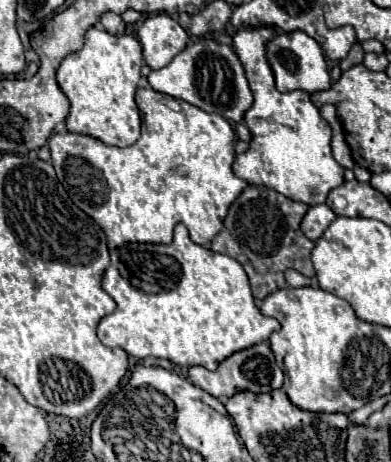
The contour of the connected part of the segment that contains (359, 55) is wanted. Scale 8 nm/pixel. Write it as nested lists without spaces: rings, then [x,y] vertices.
[[[357,42],[357,44],[353,44],[353,48],[349,50],[347,58],[339,62],[339,68],[345,72],[345,70],[349,70],[351,66],[357,66],[357,64],[361,64],[361,62],[363,62],[363,48],[361,48],[361,44]]]

